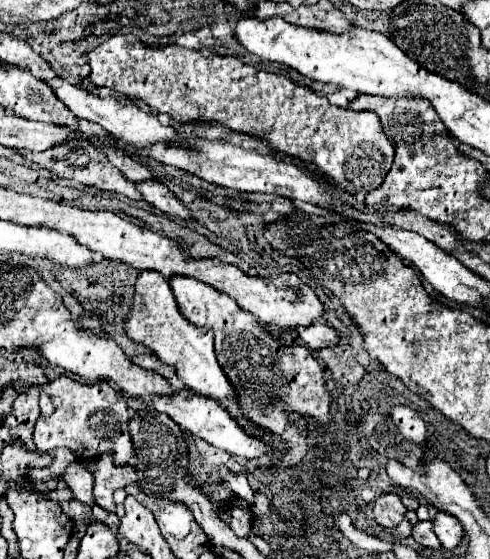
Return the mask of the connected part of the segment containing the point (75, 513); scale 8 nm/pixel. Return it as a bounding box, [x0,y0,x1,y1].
[61,500,91,524]

